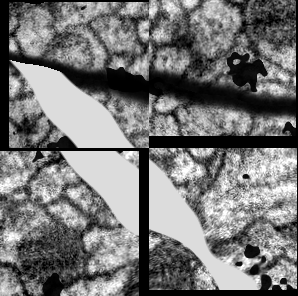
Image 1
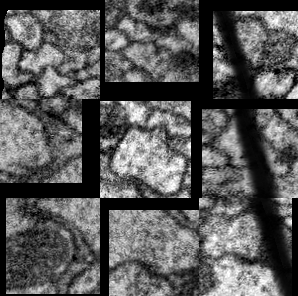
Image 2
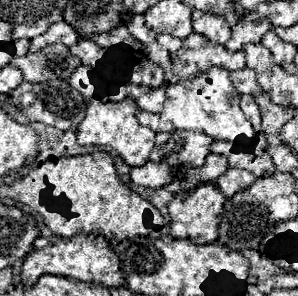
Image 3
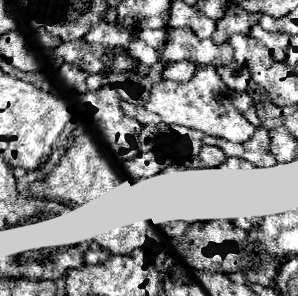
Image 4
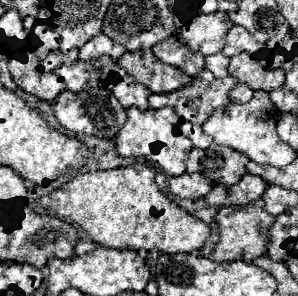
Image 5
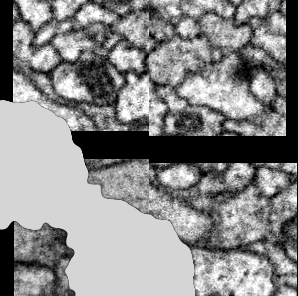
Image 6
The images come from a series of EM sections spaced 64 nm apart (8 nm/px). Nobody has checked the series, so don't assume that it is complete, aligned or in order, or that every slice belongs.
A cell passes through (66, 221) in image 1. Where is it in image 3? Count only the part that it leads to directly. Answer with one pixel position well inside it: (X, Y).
(235, 180)

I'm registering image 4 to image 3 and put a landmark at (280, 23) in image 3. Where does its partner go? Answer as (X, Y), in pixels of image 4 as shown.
(271, 12)

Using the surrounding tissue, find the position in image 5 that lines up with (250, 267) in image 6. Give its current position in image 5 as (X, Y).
(252, 282)

